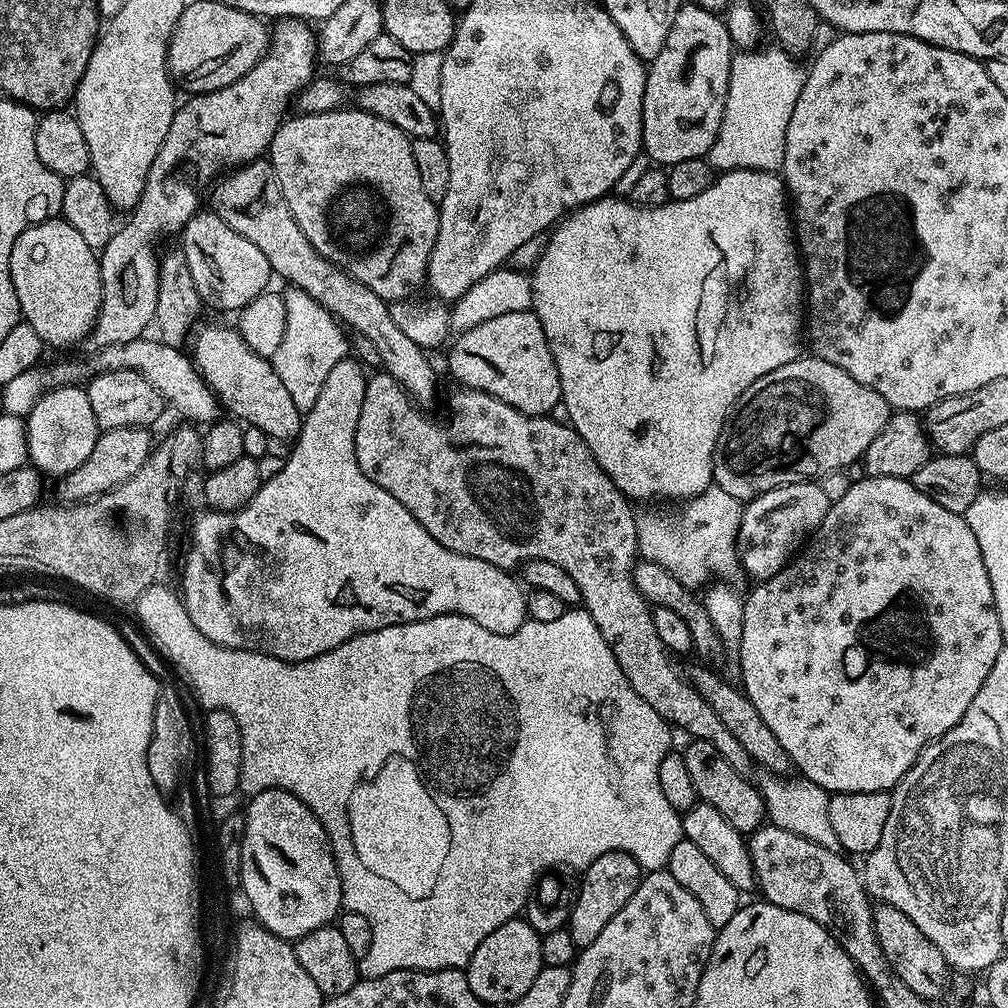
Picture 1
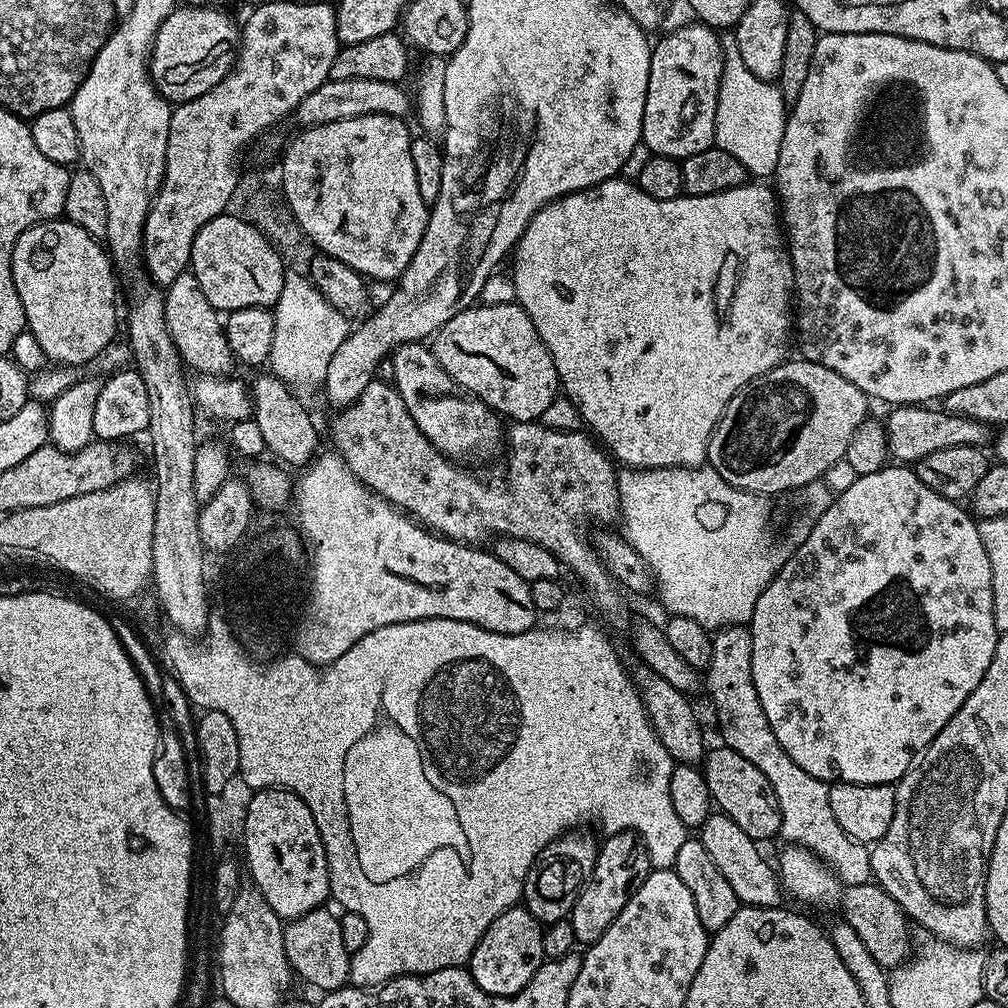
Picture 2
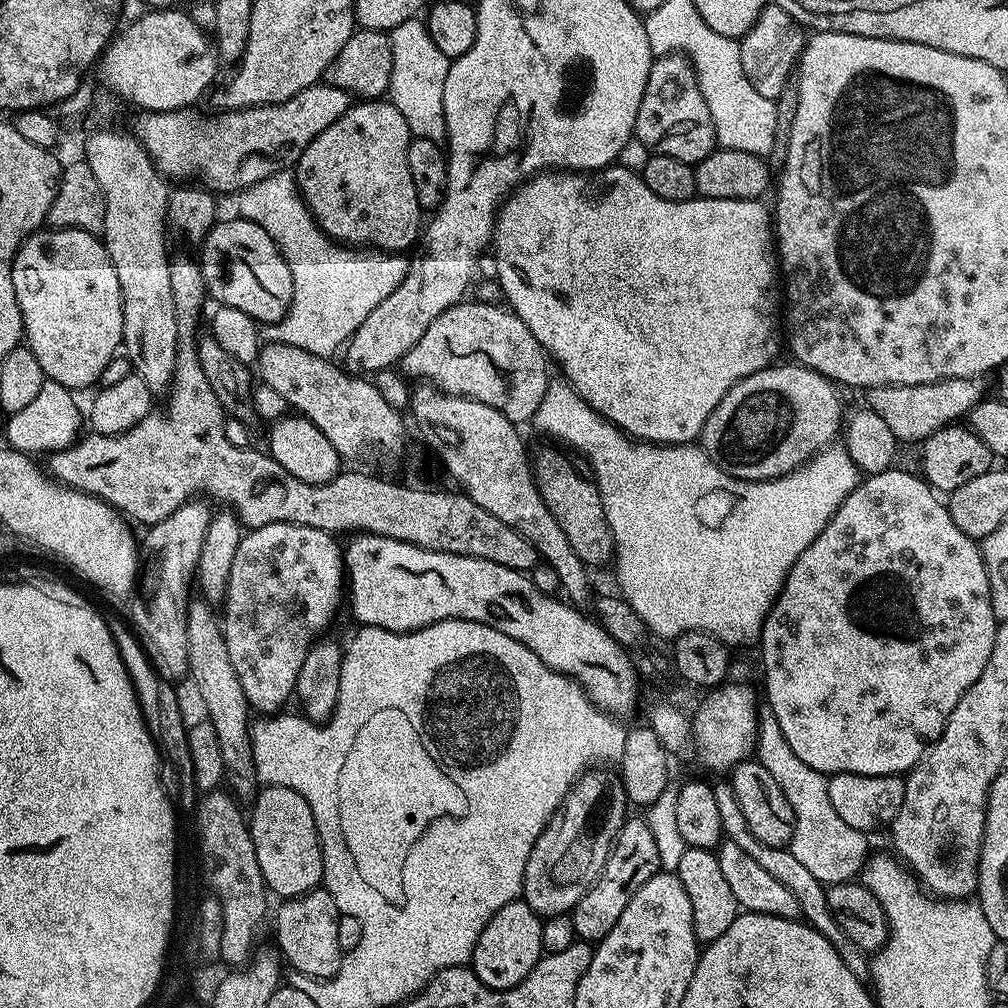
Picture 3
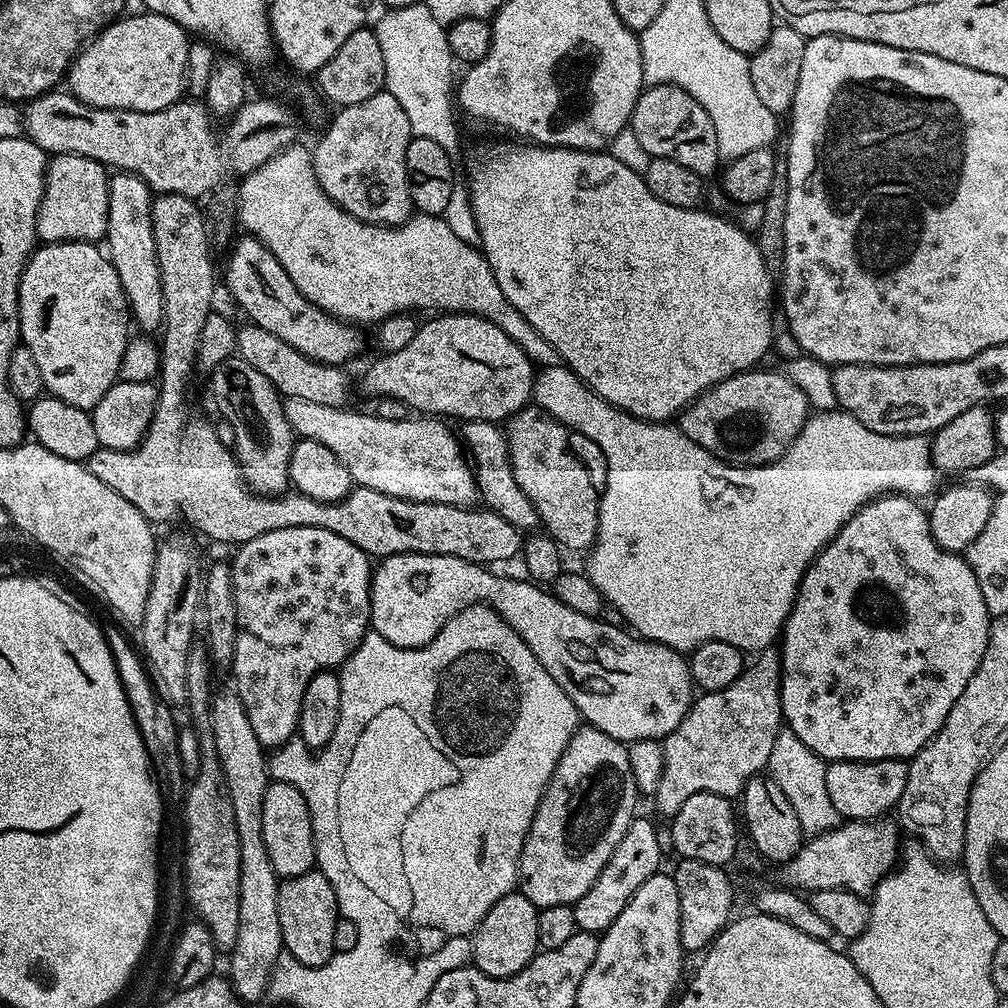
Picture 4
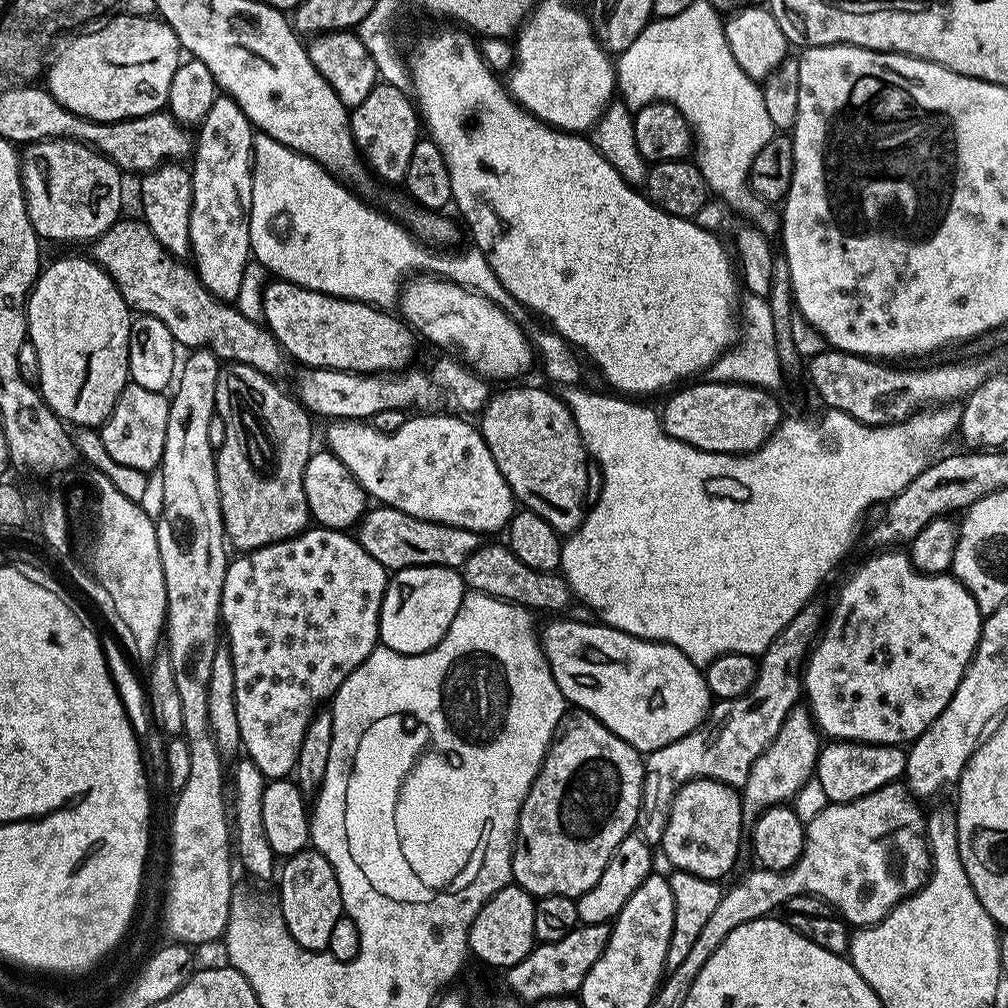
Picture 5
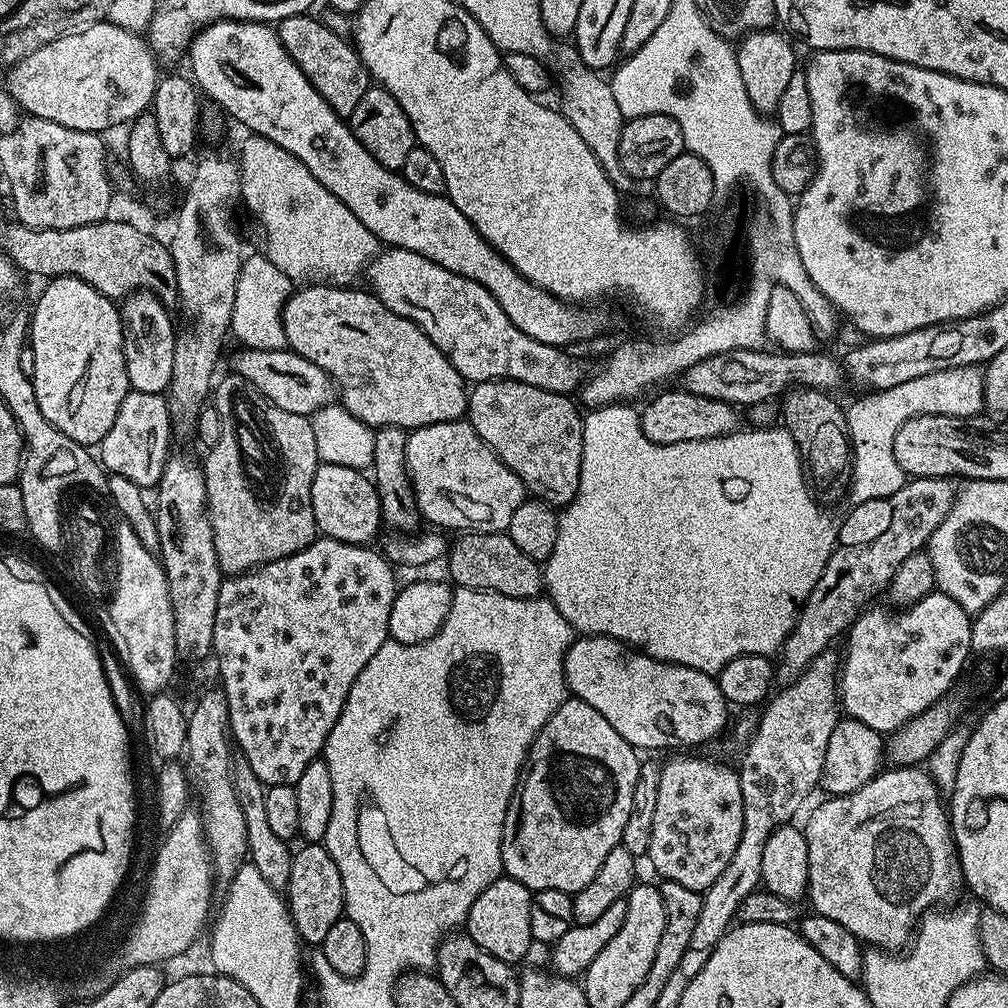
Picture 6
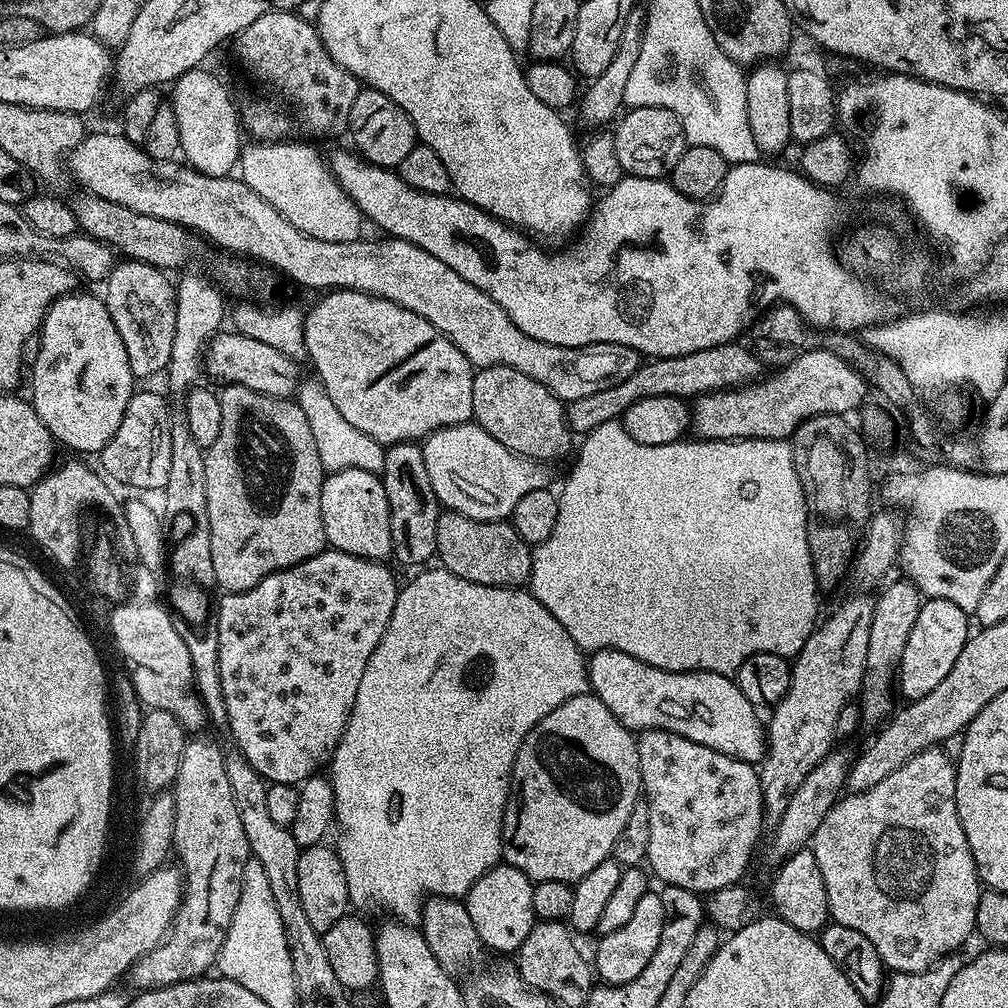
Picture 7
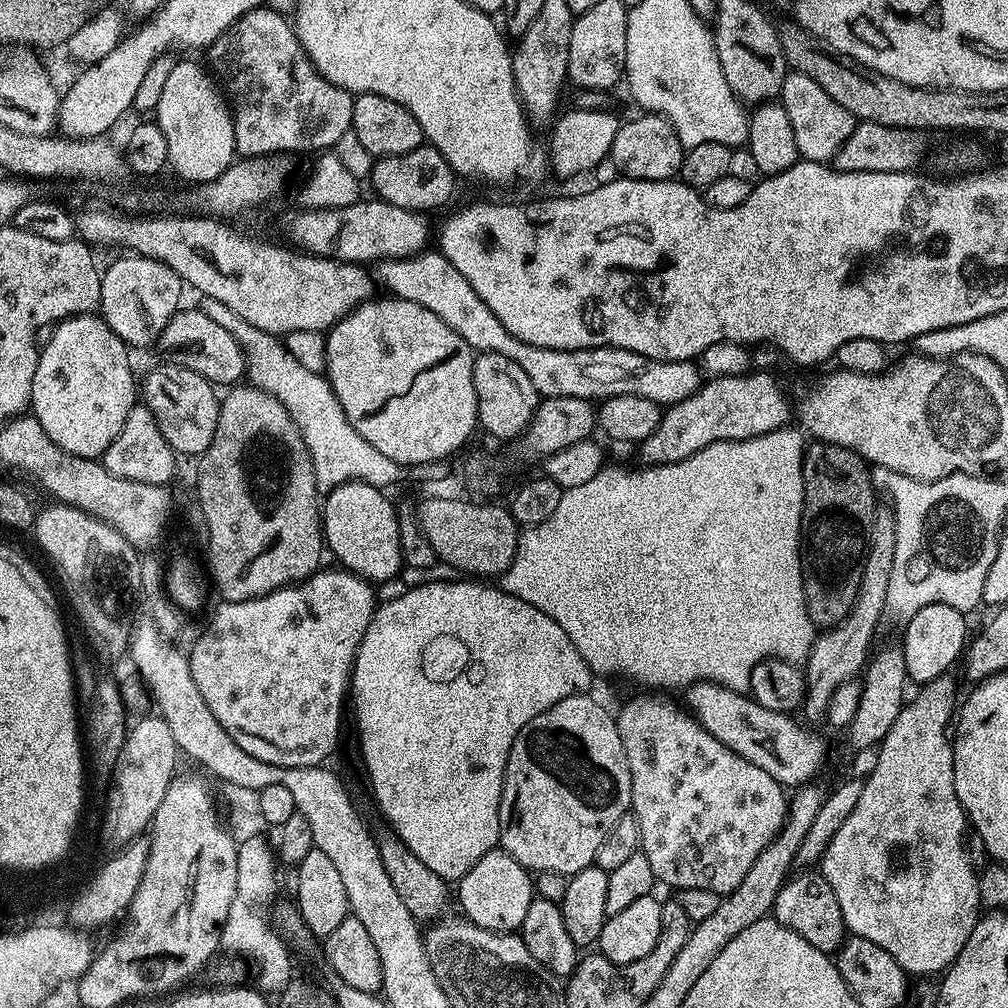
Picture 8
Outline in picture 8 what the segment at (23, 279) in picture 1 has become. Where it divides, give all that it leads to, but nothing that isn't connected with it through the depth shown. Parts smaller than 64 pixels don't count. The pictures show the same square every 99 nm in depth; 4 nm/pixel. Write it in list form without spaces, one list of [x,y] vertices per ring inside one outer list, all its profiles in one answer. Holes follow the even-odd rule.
[[[72,314],[67,320],[59,321],[54,327],[54,338],[40,348],[38,370],[34,370],[32,387],[31,415],[42,422],[42,430],[62,450],[75,456],[95,460],[103,457],[105,450],[118,438],[126,414],[138,402],[138,380],[132,377],[130,349],[106,321],[96,314]]]

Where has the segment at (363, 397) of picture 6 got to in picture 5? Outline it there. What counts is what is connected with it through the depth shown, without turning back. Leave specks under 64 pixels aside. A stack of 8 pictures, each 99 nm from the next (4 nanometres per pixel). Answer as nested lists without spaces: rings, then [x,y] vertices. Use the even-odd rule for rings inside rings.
[[[272,278],[264,285],[262,310],[262,320],[268,331],[279,340],[285,353],[291,359],[293,356],[300,366],[333,368],[343,372],[399,372],[413,363],[417,333],[399,315],[383,308],[373,308],[357,300],[343,300],[330,294],[306,290],[291,284],[289,280]]]

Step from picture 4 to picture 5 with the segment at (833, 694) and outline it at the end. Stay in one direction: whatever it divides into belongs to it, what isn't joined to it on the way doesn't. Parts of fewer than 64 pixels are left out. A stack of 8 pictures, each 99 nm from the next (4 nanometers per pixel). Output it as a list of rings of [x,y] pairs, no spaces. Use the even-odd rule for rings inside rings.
[[[882,552],[878,556],[872,556],[869,560],[864,561],[858,565],[852,572],[852,577],[841,586],[836,592],[836,601],[832,604],[832,613],[827,613],[826,619],[823,621],[820,629],[820,635],[817,637],[815,644],[812,647],[812,651],[806,661],[804,668],[804,675],[802,677],[802,696],[806,701],[808,710],[812,713],[812,720],[815,721],[817,728],[829,741],[835,742],[838,740],[853,740],[856,744],[894,744],[897,746],[911,745],[913,740],[920,737],[925,730],[931,726],[934,722],[934,718],[938,718],[938,714],[942,714],[942,710],[946,710],[946,706],[950,702],[950,698],[954,698],[954,690],[958,690],[958,682],[962,682],[964,672],[968,668],[968,663],[972,660],[972,656],[976,653],[976,647],[980,641],[980,631],[984,625],[984,617],[981,616],[978,610],[978,602],[974,602],[974,594],[970,594],[970,590],[966,590],[966,586],[962,586],[962,582],[957,580],[955,576],[951,574],[929,574],[927,572],[921,572],[911,559],[907,555],[904,556],[891,556],[888,552]]]

